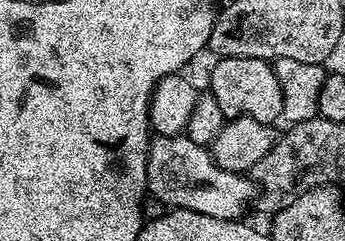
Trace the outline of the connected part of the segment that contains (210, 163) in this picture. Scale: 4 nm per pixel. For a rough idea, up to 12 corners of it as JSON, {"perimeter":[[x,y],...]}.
{"perimeter":[[187,135],[153,136],[147,192],[165,207],[243,218],[258,189]]}

